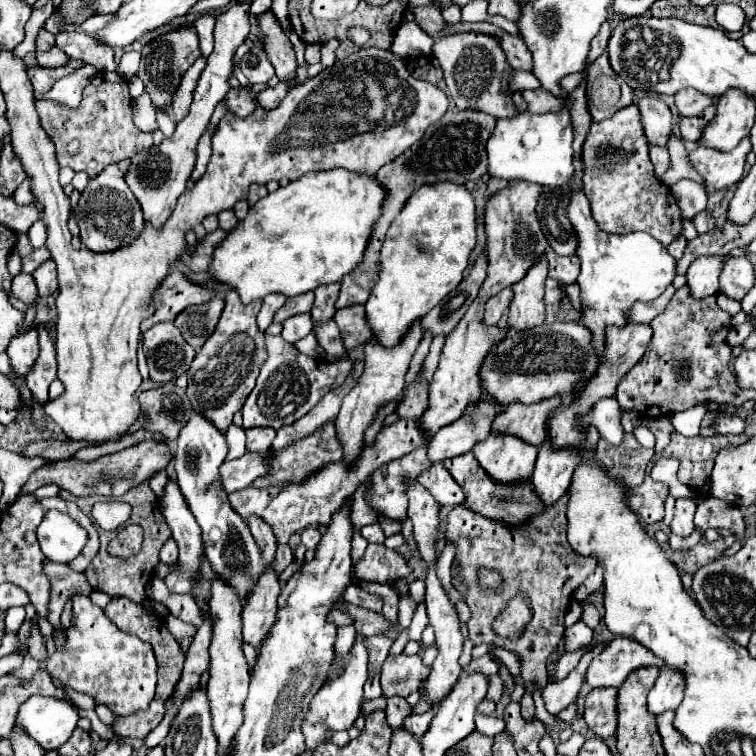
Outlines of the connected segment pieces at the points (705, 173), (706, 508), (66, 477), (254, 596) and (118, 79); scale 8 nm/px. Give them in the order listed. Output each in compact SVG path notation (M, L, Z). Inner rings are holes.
M745 137L733 151L717 151L713 147L697 147L689 153L693 167L705 179L707 193L717 189L729 189L743 177L745 159L751 151L751 139Z
M711 497L698 505L697 513L695 513L695 525L697 525L697 529L699 529L701 533L703 533L703 527L705 527L705 531L707 531L709 527L713 527L713 529L729 529L729 531L739 535L737 542L723 553L724 557L735 554L741 548L743 531L745 531L743 515L739 513L737 507L729 505L727 501ZM737 519L741 521L739 525L735 523Z
M145 439L135 447L123 449L119 453L103 455L95 461L77 461L77 459L55 461L47 467L41 467L41 469L33 471L29 481L23 485L23 491L33 493L35 489L39 489L43 485L55 483L61 489L73 493L75 497L111 497L111 499L117 499L117 497L125 495L131 487L135 487L141 481L149 479L155 471L165 469L171 459L173 459L173 455L171 455L169 447L163 447L159 443L151 443L151 439Z
M267 569L263 579L259 579L259 587L251 593L243 609L243 641L259 649L275 625L277 619L277 597L281 593L281 585L277 575Z
M101 71L91 79L83 91L81 105L77 109L65 107L61 103L51 103L45 99L35 101L35 109L41 117L41 125L51 137L61 167L71 167L73 171L85 171L89 177L99 175L109 163L119 163L135 157L141 151L153 147L153 137L141 133L131 119L131 103L127 83L121 75L111 71Z

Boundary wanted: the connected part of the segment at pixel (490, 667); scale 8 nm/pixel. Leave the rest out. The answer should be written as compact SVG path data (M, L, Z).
M485 654L480 658L472 659L471 662L463 668L465 673L482 672L483 674L495 675L498 674L500 669L500 663L493 659L490 654Z

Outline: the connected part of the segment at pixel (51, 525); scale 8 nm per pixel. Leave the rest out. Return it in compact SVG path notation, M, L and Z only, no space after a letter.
M47 511L37 527L37 539L43 555L55 563L69 563L79 555L87 533L69 515L59 511Z

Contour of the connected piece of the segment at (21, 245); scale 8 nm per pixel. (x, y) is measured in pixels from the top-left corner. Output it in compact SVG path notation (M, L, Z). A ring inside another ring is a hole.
M27 233L17 234L17 238L15 249L18 251L21 260L23 260L29 253L31 253L33 248L29 243Z

